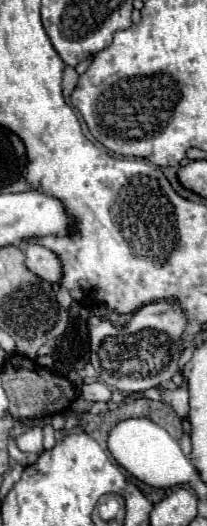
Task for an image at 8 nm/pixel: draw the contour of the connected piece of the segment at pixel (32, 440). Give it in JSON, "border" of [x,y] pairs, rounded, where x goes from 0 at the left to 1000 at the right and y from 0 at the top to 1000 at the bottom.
{"border":[[[155,814],[155,821],[126,821],[87,833],[87,848],[106,859],[203,859],[203,817]]]}

